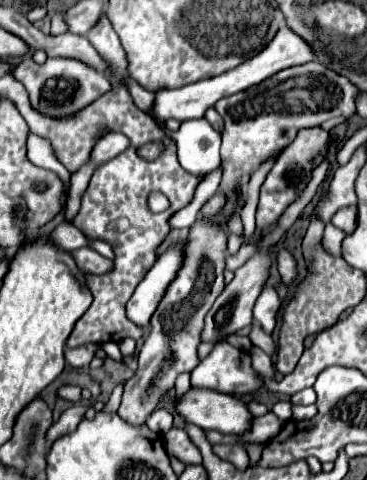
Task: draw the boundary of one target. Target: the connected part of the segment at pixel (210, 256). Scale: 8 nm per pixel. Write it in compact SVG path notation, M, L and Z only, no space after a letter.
M197 220L189 232L189 244L185 250L185 262L177 278L167 288L159 308L151 318L151 332L139 352L139 368L133 378L123 384L123 400L119 416L133 426L143 426L151 412L161 404L165 392L175 388L175 380L181 372L191 372L197 364L197 346L201 344L199 334L203 330L203 318L213 306L215 298L223 292L223 268L227 252L227 236L223 228L209 222Z

